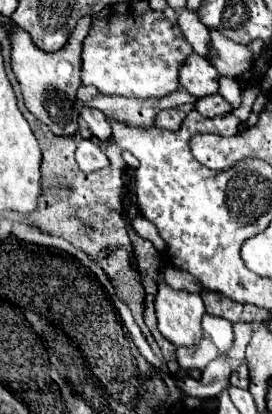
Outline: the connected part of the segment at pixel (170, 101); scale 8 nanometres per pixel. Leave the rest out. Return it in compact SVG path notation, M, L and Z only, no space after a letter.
M178 89L166 97L160 99L124 99L124 97L108 97L108 95L96 95L94 99L86 101L86 107L100 109L106 117L116 117L128 125L136 127L152 127L154 117L158 111L168 107L178 107L182 103L196 103L188 91Z

